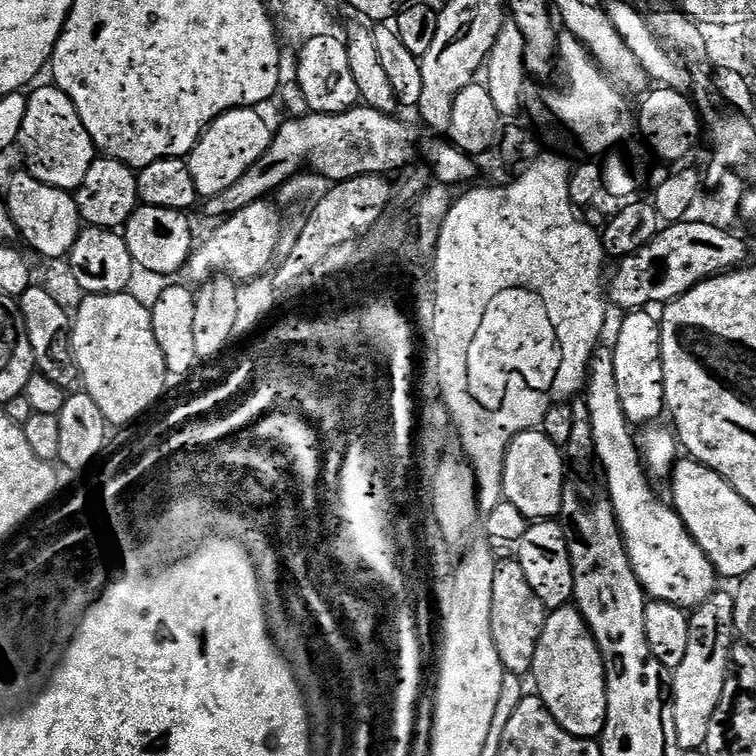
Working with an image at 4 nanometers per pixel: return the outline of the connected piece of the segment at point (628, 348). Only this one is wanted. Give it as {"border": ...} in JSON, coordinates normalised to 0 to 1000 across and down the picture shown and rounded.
{"border":[[[836,410],[820,429],[815,455],[808,456],[812,468],[812,495],[817,504],[817,526],[823,526],[823,542],[837,563],[861,562],[880,549],[878,496],[876,495],[876,442],[869,414],[862,410]]]}

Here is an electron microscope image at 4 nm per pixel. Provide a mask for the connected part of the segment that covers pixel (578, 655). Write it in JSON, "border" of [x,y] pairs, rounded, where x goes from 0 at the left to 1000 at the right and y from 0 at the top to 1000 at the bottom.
{"border":[[[761,802],[731,804],[725,810],[712,860],[706,860],[701,899],[709,903],[708,919],[717,923],[743,966],[776,979],[798,968],[804,943],[799,877],[772,813]]]}

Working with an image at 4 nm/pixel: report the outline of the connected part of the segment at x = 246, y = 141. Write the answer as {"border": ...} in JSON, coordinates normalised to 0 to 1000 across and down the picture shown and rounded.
{"border":[[[311,143],[292,151],[266,176],[247,208],[251,230],[257,230],[257,246],[266,261],[287,259],[294,251],[304,251],[304,246],[354,200],[362,175],[341,149],[339,143]]]}

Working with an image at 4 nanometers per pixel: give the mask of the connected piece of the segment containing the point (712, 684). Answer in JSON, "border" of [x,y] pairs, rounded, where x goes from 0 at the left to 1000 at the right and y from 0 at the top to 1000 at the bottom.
{"border":[[[948,780],[914,806],[913,844],[907,853],[907,866],[902,876],[888,890],[889,933],[892,934],[892,966],[897,971],[897,987],[901,996],[926,995],[934,981],[934,971],[939,971],[939,955],[950,939],[950,929],[955,923],[955,913],[960,907],[968,877],[968,858],[976,843],[971,828],[971,787],[967,782]]]}

